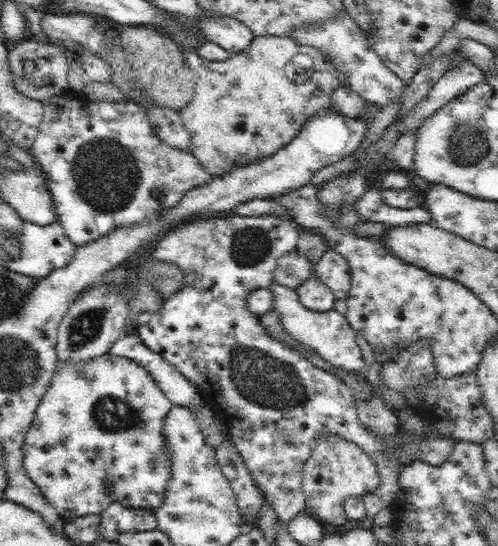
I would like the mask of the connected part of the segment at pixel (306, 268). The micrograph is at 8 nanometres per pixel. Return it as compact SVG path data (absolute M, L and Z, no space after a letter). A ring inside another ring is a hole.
M298 248L279 258L274 270L274 280L293 289L313 276L315 276L315 262L299 252Z

